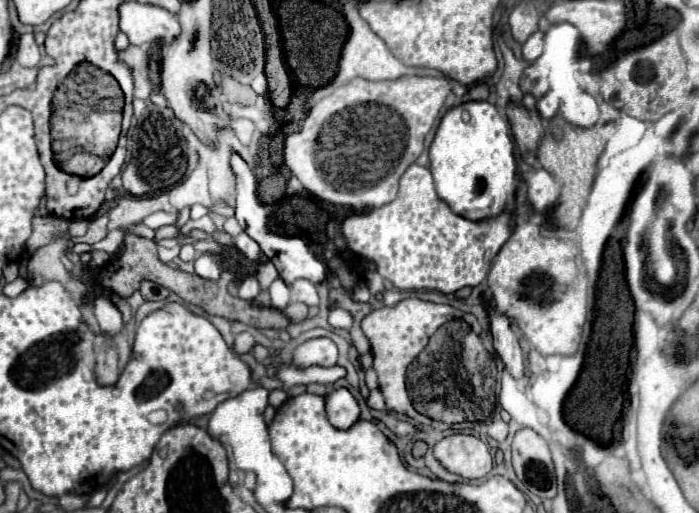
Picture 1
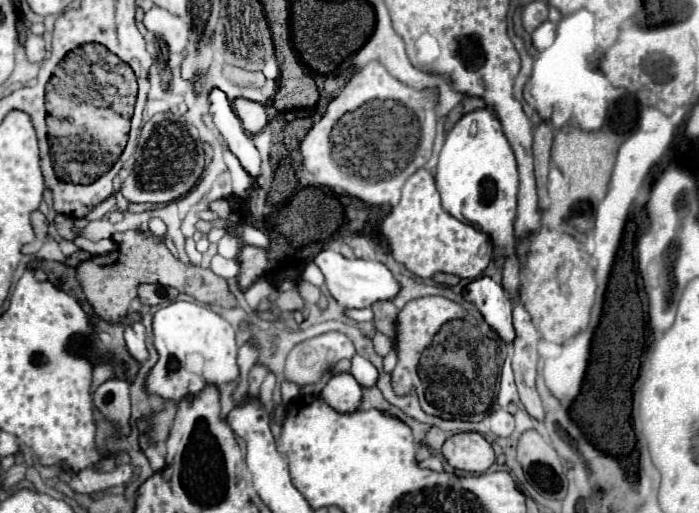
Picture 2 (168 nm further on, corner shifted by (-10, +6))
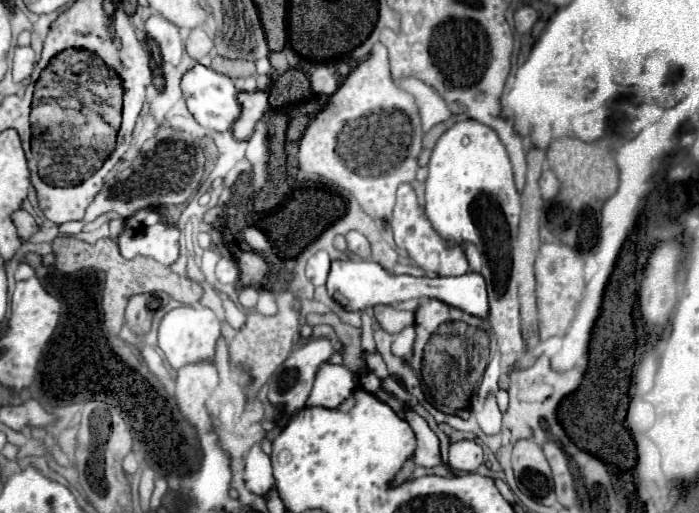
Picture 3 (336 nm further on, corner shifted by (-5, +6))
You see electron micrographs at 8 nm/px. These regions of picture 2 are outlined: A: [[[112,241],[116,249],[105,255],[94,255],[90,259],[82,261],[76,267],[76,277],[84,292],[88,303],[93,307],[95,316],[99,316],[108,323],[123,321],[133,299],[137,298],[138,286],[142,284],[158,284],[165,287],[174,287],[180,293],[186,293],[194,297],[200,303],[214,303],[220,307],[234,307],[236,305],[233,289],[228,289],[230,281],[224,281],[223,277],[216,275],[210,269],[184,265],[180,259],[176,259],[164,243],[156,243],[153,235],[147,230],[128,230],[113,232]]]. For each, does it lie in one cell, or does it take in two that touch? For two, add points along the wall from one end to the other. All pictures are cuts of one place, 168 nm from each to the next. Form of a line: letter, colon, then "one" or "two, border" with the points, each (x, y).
A: one

